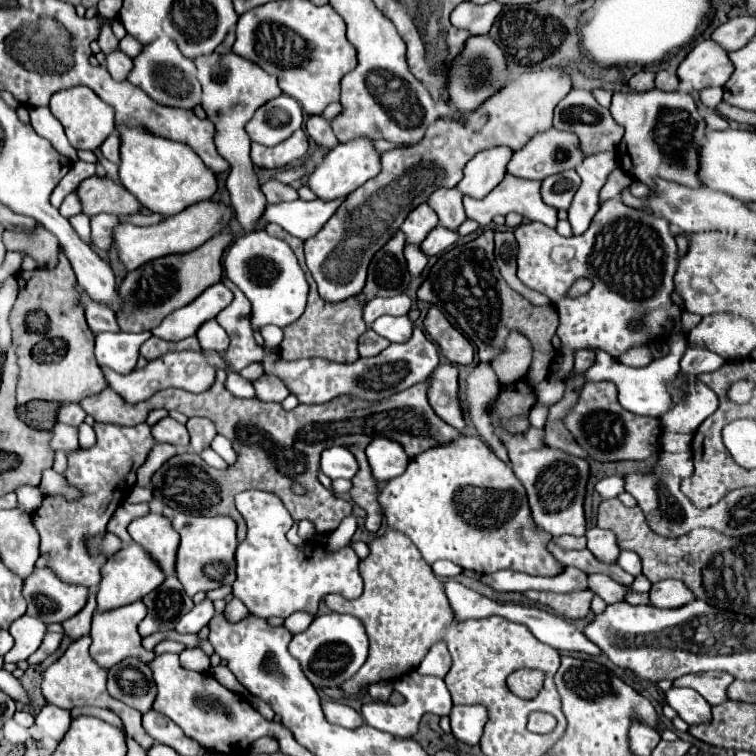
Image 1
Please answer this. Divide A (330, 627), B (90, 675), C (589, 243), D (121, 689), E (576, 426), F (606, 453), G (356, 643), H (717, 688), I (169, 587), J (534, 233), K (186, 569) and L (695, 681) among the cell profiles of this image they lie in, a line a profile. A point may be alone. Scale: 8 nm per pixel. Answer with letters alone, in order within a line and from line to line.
A G
B
C J
D
E F
H L
I
K

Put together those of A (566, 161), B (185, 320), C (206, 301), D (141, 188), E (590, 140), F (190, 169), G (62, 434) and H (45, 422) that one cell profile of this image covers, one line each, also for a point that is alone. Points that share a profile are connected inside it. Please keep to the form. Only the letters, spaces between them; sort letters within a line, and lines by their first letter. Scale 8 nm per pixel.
A
B C
D F
E
G
H

